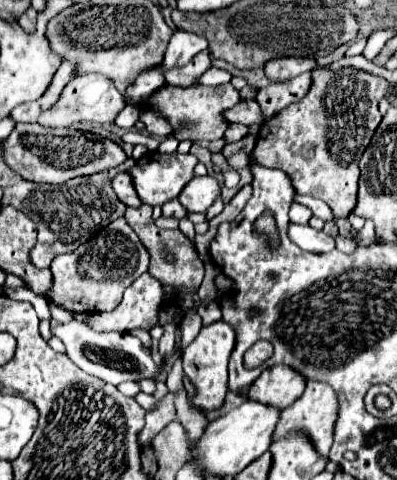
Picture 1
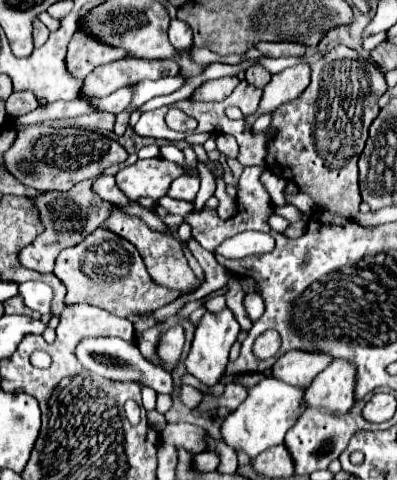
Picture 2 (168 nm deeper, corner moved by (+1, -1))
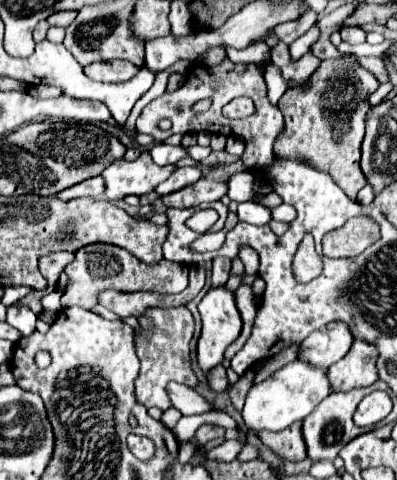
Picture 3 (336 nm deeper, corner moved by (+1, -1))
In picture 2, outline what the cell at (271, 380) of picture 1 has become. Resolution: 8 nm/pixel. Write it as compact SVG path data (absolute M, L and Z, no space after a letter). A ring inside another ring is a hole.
M292 350L286 352L280 360L274 364L274 378L282 378L284 382L300 388L308 388L308 384L332 362L334 358L328 358L328 354L320 352L304 352L304 350Z

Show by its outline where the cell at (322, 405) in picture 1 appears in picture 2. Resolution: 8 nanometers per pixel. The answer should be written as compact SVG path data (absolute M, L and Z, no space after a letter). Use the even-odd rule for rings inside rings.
M334 360L306 388L304 400L308 406L322 406L334 414L344 414L354 402L354 384L356 366L352 368L352 362Z

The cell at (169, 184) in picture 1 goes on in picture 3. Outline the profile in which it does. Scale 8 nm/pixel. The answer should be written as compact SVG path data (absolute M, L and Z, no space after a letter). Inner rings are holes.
M142 152L134 162L116 160L104 170L106 180L106 198L120 200L128 194L144 196L154 192L154 188L164 182L176 166L158 166L152 162L148 152Z

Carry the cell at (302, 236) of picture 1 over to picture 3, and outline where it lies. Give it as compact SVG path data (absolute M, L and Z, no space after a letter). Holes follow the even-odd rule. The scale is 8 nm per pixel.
M242 202L238 204L238 218L254 224L254 226L266 226L272 220L272 214L268 208L256 204L256 202Z

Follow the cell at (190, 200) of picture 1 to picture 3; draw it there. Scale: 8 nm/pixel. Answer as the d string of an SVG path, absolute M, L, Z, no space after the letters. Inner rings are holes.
M178 168L176 174L172 174L172 178L164 180L160 186L156 186L156 192L158 196L164 196L164 194L172 194L176 190L182 190L186 186L192 186L196 184L196 180L202 176L202 172L198 168Z

